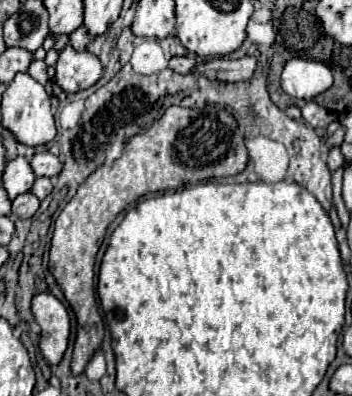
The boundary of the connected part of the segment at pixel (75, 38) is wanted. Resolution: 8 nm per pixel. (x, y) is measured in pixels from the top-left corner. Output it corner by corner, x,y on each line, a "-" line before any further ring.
79,27
79,29
75,29
75,33
71,33
69,35
69,43
75,47
75,49
85,49
85,43
91,43
93,41
93,37
87,33
87,29
83,29
83,27

